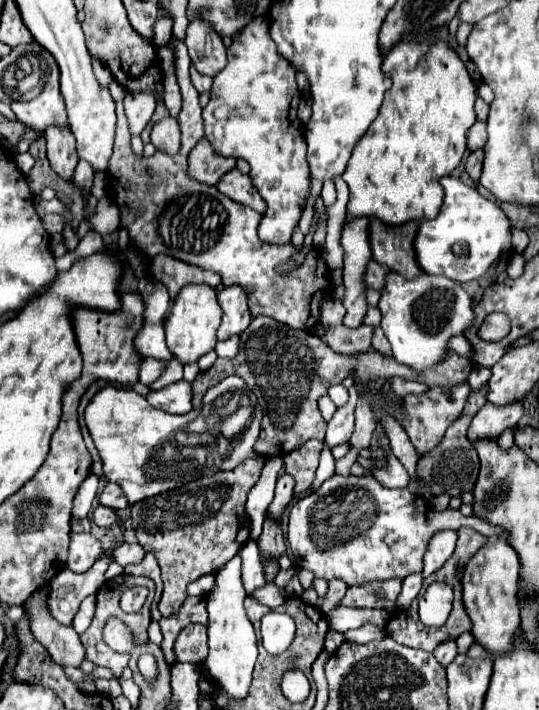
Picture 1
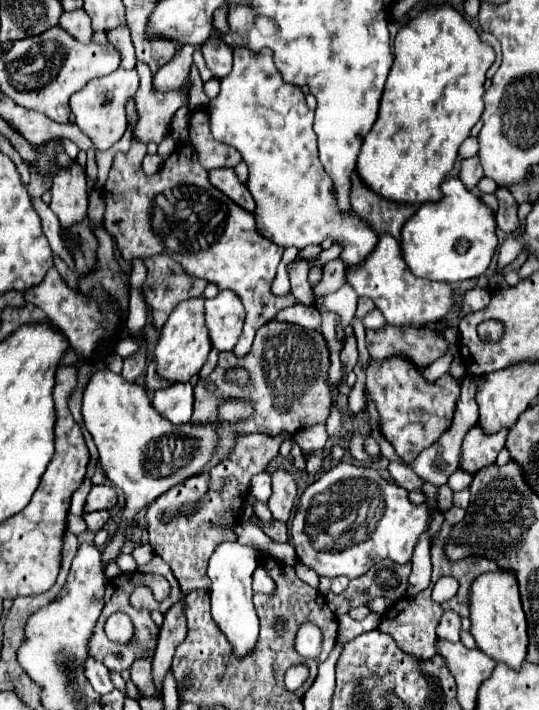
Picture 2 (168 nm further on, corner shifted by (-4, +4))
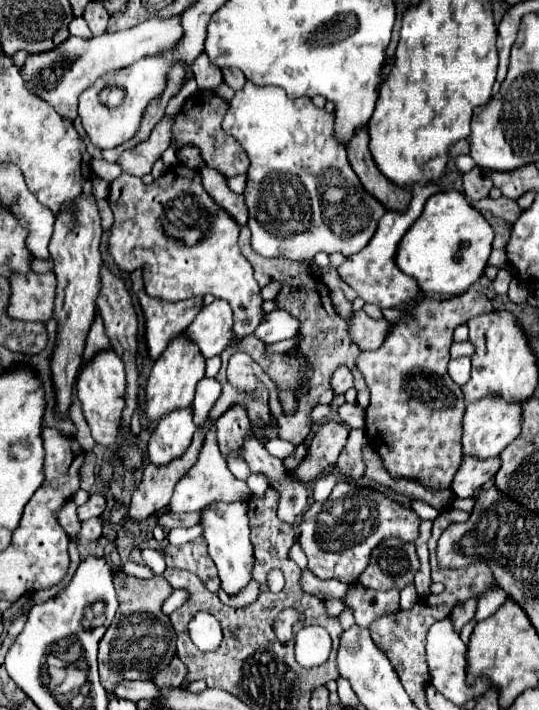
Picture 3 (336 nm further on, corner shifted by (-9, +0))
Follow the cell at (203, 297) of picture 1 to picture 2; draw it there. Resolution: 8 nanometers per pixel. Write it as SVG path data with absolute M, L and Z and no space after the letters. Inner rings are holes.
M199 297L199 299L183 301L177 305L177 309L171 313L171 317L161 329L159 341L153 349L155 371L161 379L169 383L187 383L193 375L199 373L199 369L207 361L209 351L211 351L211 341L203 321L203 299Z

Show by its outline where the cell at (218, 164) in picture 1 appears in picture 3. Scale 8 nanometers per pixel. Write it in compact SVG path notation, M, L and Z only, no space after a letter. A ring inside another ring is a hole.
M196 91L184 103L182 111L176 117L174 135L172 135L174 143L172 145L178 149L184 143L194 143L200 149L206 165L218 169L226 177L234 177L234 175L248 171L248 157L246 157L244 149L238 145L238 141L234 137L228 137L220 127L226 109L228 109L228 103L222 101L220 97L216 97L214 91Z

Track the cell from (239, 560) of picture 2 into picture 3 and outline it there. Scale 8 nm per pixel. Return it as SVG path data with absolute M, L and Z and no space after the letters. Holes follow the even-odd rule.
M236 501L236 503L214 503L204 509L202 513L202 527L204 527L204 539L208 543L208 553L214 559L218 567L218 577L222 581L222 589L234 597L238 595L248 581L252 579L254 569L254 553L250 543L250 527L248 527L248 503Z

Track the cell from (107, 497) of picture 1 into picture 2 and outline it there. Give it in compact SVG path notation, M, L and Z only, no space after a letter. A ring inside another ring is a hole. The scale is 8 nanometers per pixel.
M93 485L91 493L87 495L87 503L83 507L83 513L111 509L113 505L117 505L117 493L115 493L115 489L107 487L107 485Z

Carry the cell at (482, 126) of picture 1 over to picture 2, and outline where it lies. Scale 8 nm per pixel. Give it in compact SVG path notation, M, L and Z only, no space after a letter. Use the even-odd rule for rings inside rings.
M469 137L469 139L463 141L463 145L461 145L461 149L459 149L459 157L463 157L463 159L467 159L467 157L475 157L477 151L479 151L479 143L477 143L477 139Z

